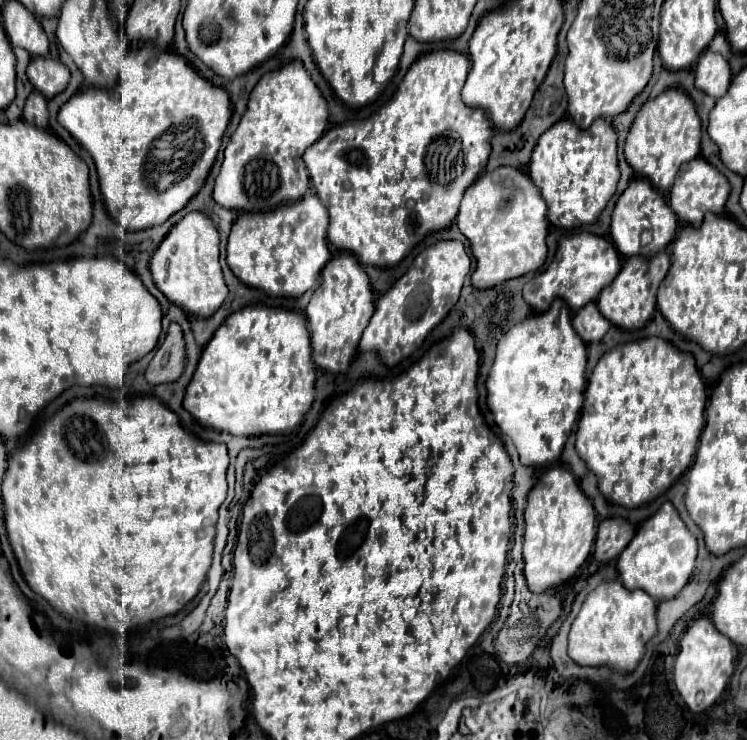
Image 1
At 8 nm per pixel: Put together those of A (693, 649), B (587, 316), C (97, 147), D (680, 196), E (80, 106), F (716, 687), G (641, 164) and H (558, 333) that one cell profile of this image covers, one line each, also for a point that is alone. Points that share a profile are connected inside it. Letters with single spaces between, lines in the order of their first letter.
A F
B
C E
D
G
H

